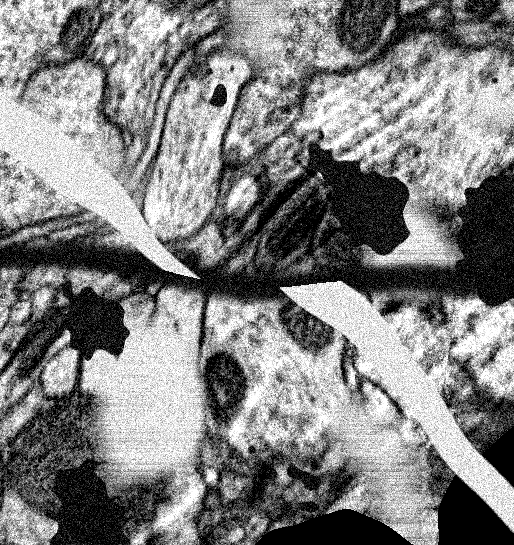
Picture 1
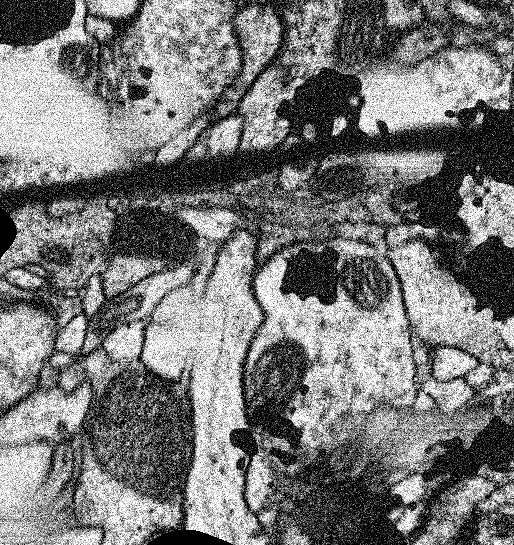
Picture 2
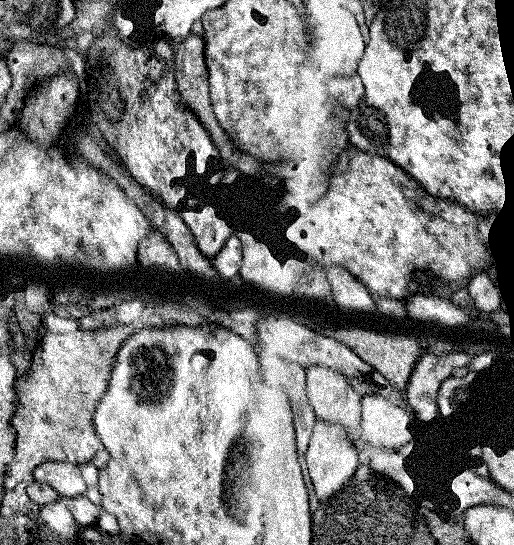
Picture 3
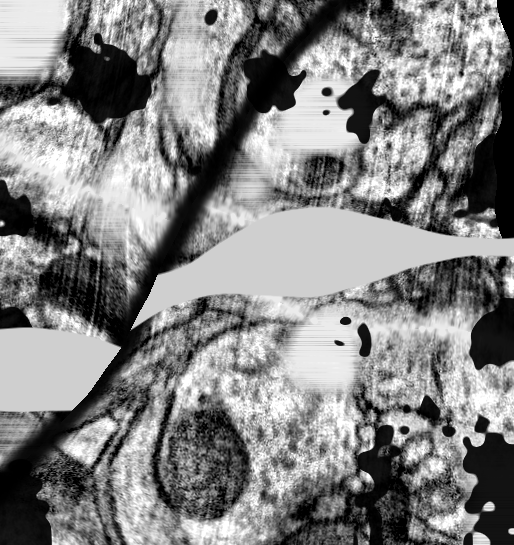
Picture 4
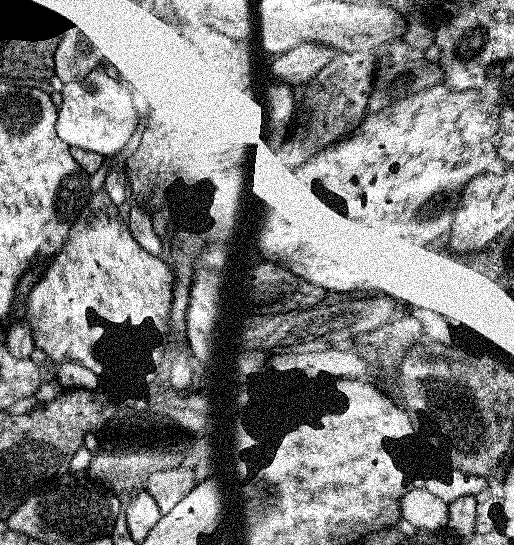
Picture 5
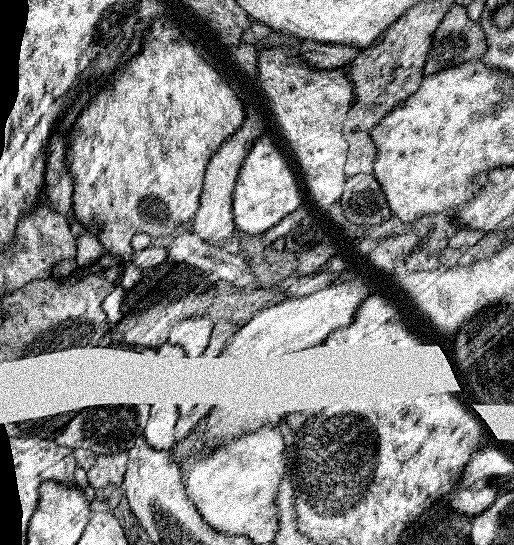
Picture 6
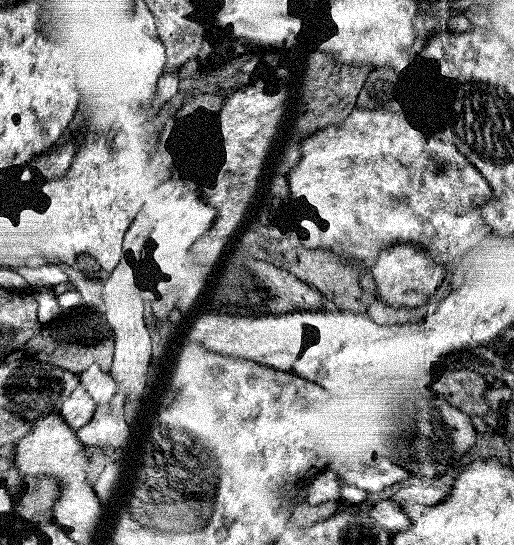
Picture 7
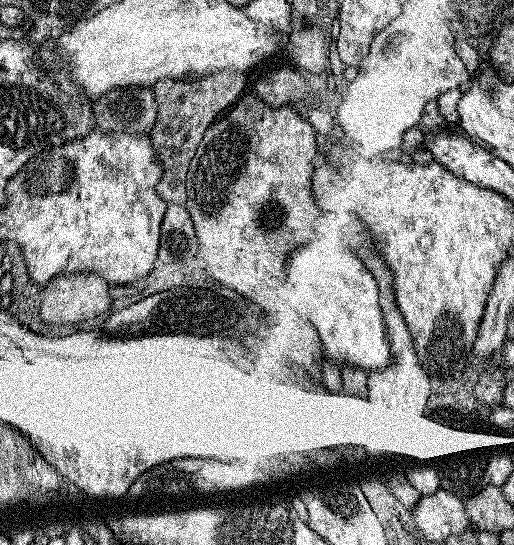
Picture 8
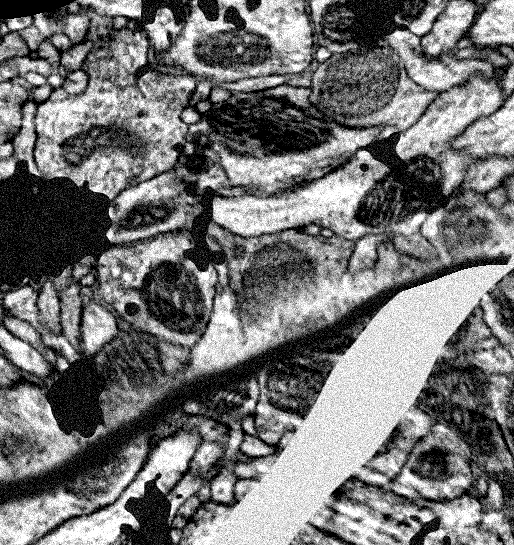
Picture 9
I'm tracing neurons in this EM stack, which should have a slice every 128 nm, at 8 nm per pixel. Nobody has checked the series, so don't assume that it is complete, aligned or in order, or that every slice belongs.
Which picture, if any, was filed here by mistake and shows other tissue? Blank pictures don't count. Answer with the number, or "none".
9

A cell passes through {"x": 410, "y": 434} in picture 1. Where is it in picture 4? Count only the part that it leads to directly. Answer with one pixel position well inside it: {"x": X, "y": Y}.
{"x": 421, "y": 448}

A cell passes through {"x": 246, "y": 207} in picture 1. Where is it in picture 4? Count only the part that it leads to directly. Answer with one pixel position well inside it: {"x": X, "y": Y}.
{"x": 170, "y": 140}

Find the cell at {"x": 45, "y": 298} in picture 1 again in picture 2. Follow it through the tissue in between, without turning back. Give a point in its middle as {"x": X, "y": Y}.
{"x": 92, "y": 295}

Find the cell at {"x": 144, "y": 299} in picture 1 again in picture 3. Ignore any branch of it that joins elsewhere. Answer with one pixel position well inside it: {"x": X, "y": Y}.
{"x": 331, "y": 397}

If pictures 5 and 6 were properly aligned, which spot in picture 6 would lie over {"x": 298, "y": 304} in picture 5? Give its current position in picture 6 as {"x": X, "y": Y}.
{"x": 378, "y": 221}

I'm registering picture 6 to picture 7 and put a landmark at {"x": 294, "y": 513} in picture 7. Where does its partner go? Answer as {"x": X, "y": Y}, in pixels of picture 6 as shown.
{"x": 465, "y": 499}

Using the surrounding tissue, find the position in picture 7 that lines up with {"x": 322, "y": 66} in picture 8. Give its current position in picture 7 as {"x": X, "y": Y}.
{"x": 216, "y": 57}

